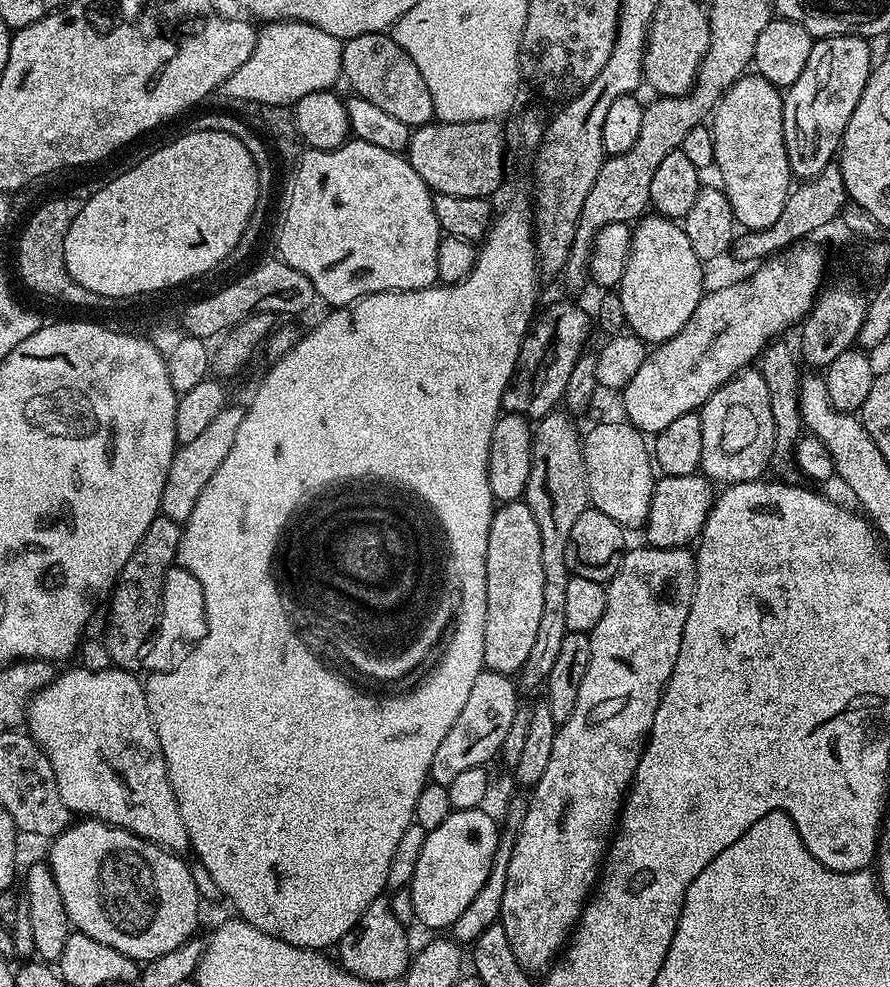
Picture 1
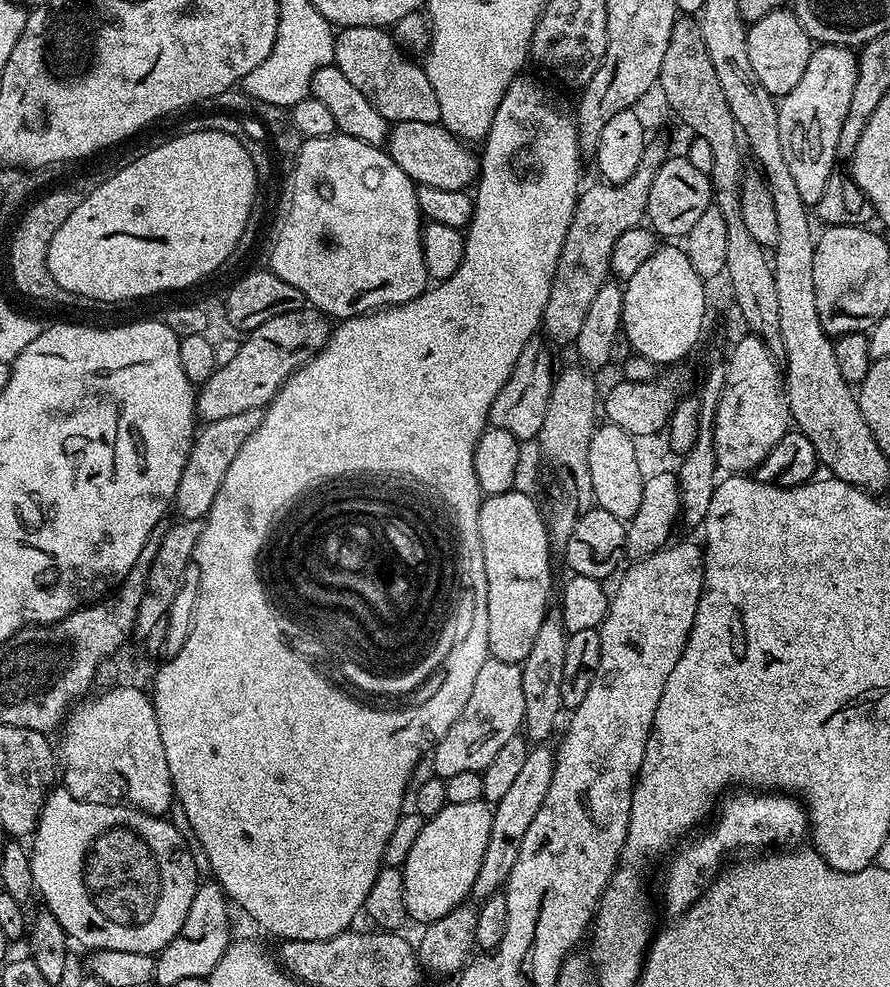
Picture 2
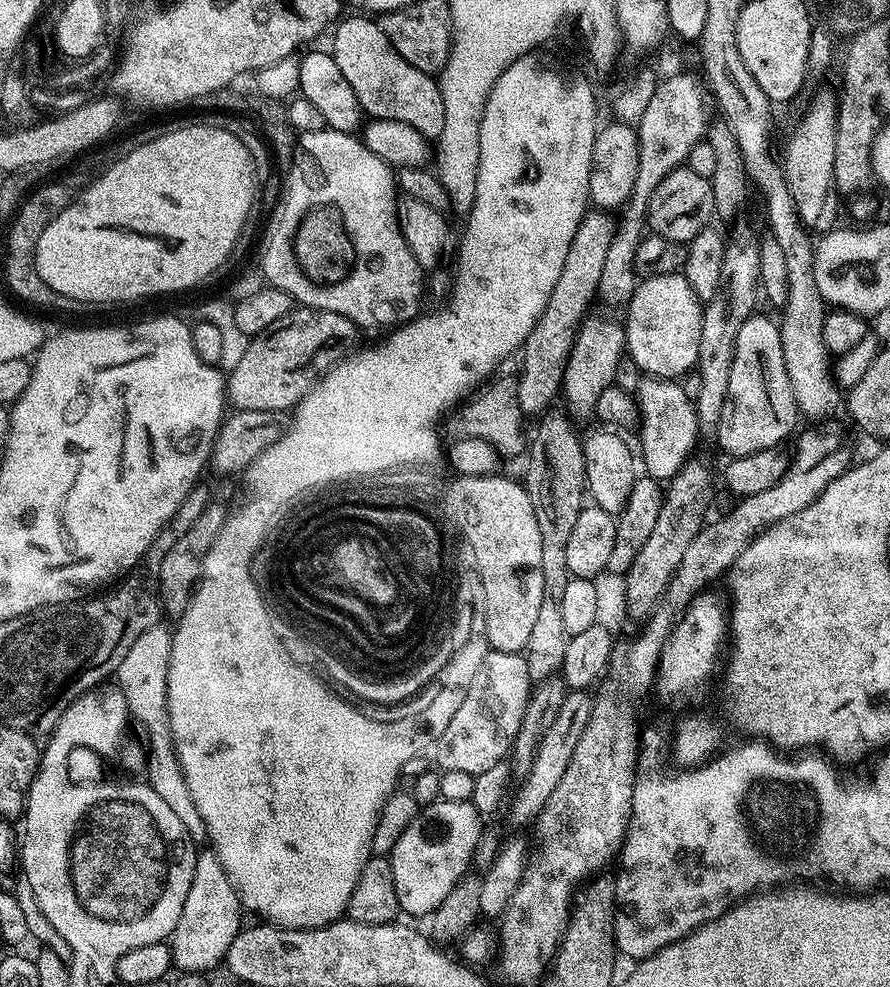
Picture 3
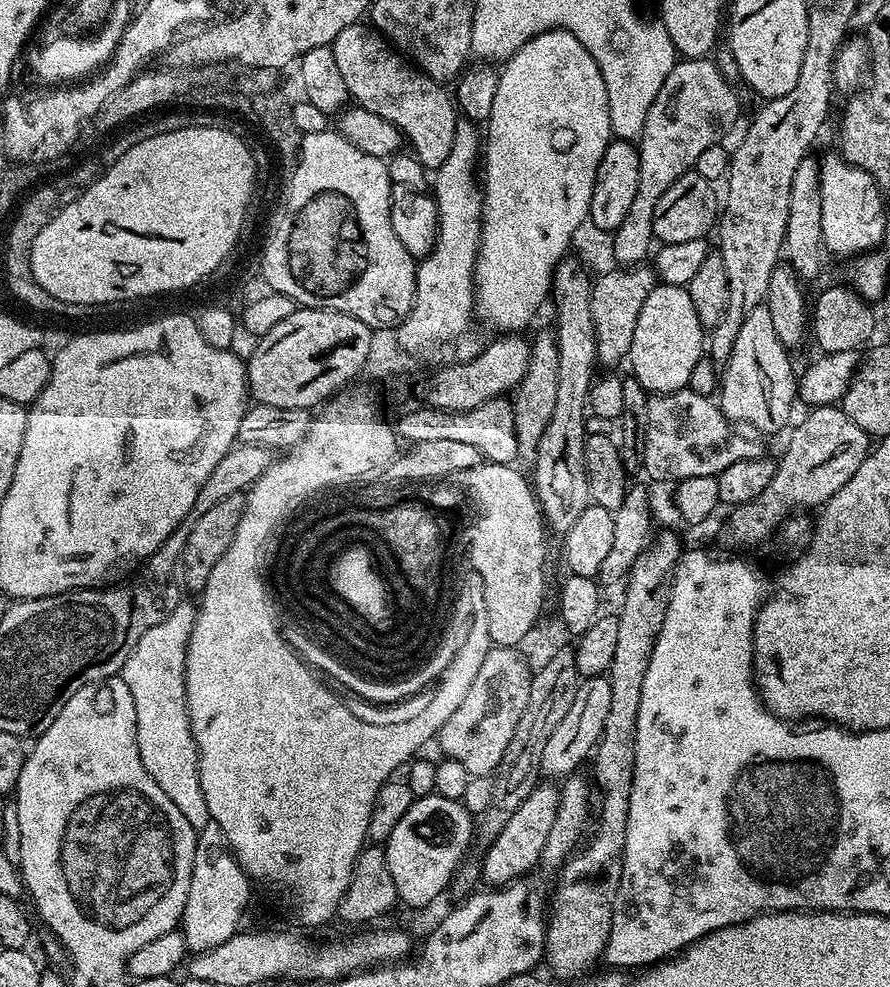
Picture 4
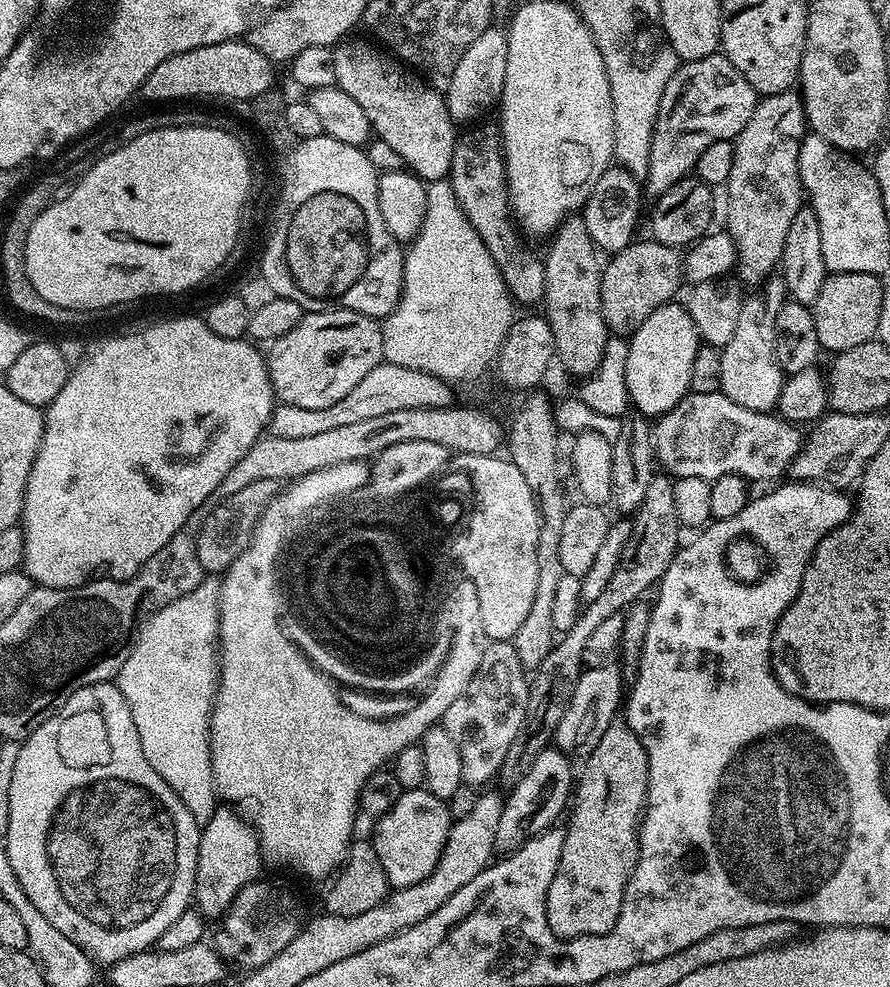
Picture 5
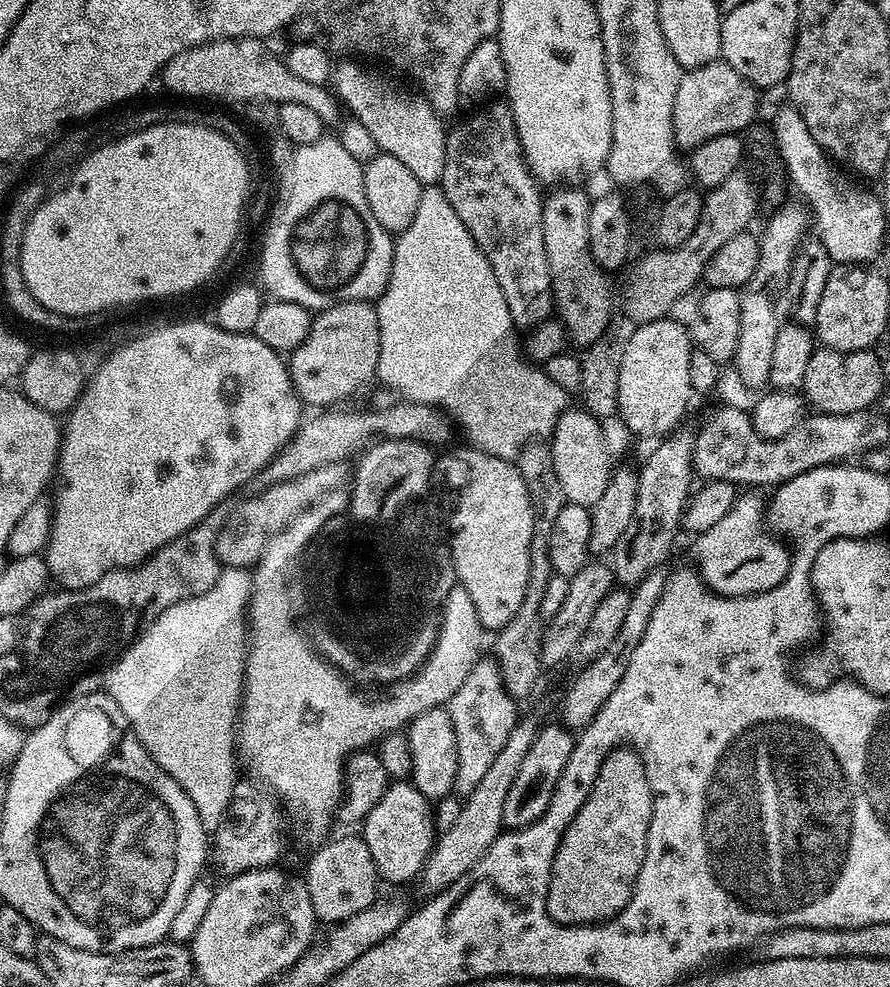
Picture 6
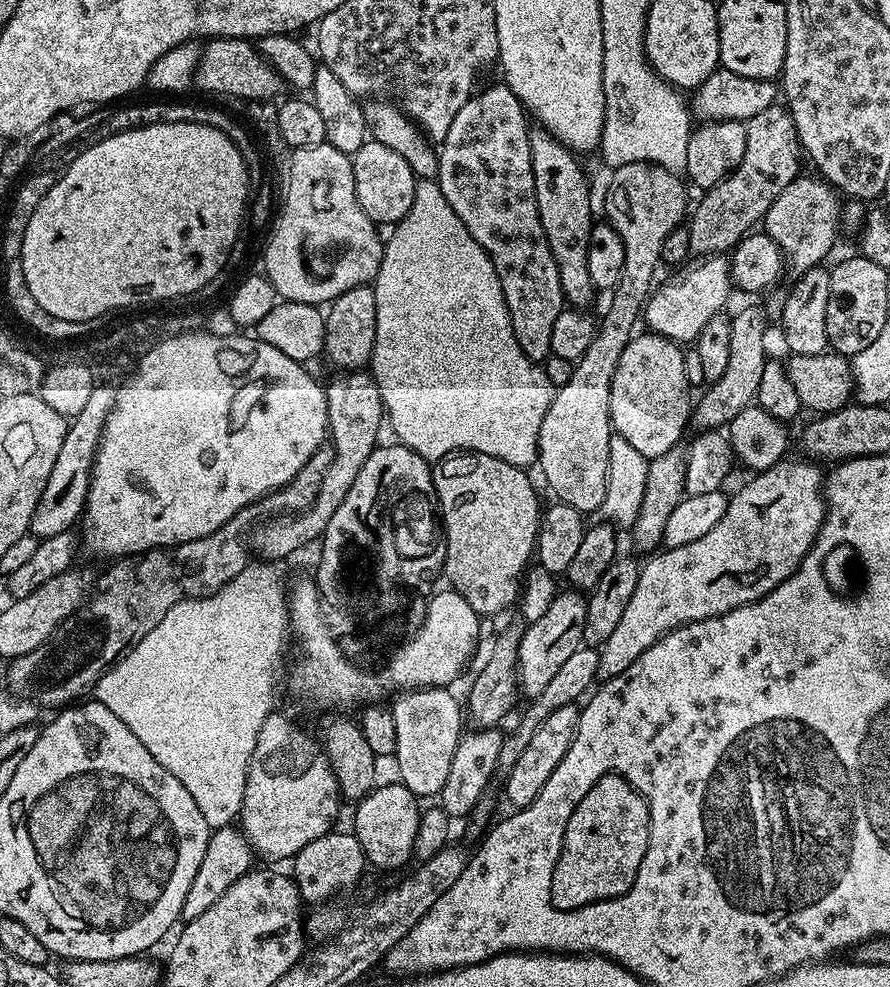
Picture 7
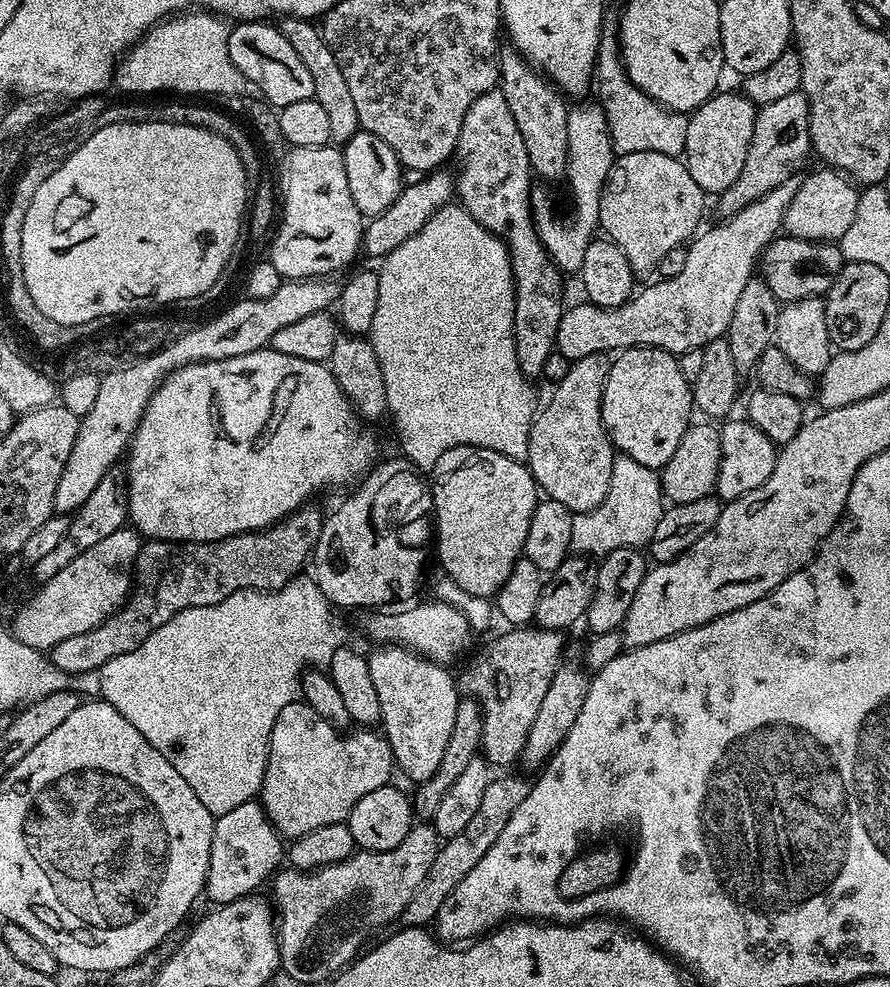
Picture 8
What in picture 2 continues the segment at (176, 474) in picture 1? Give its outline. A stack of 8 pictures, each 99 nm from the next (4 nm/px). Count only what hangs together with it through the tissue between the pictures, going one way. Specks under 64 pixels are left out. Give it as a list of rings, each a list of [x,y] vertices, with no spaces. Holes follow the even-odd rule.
[[[261,409],[245,410],[243,414],[234,414],[230,418],[218,418],[213,424],[205,423],[197,431],[192,442],[192,449],[186,458],[186,466],[182,470],[182,478],[178,481],[178,490],[174,501],[175,515],[182,520],[204,520],[210,506],[218,494],[218,486],[222,486],[222,478],[226,478],[226,470],[230,470],[230,462],[234,462],[234,454],[242,450],[246,438],[258,430],[264,417]]]

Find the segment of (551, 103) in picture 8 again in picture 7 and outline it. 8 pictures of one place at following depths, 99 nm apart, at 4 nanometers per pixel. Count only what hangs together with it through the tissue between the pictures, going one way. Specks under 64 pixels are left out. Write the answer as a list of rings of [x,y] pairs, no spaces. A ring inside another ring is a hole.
[[[532,126],[528,129],[530,138],[530,163],[534,166],[534,198],[538,198],[538,218],[542,218],[542,230],[546,234],[546,242],[554,254],[554,262],[558,262],[558,278],[562,278],[562,294],[565,301],[573,309],[584,310],[589,306],[598,289],[590,280],[590,270],[586,266],[586,250],[590,250],[590,230],[594,223],[592,217],[592,196],[588,193],[588,180],[580,169],[577,153],[567,148],[558,138],[550,135],[545,128]]]

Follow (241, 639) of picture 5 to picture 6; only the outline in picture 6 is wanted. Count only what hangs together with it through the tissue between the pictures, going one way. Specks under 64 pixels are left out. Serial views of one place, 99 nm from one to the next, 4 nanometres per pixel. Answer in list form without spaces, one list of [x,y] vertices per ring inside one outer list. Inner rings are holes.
[[[321,500],[319,504],[314,504],[302,514],[298,514],[298,518],[290,521],[288,527],[268,543],[262,558],[251,569],[252,596],[248,600],[250,639],[246,661],[246,687],[240,701],[236,729],[239,763],[243,767],[245,764],[257,781],[265,780],[269,784],[267,787],[282,801],[287,819],[288,816],[292,819],[293,834],[298,839],[312,844],[311,846],[319,845],[329,835],[328,827],[334,824],[336,810],[344,794],[345,760],[357,750],[371,749],[382,737],[407,729],[412,720],[418,718],[418,714],[447,705],[454,690],[458,690],[458,686],[466,682],[466,674],[470,674],[477,660],[481,659],[480,639],[486,636],[485,629],[481,628],[478,622],[478,614],[474,614],[474,602],[468,604],[470,600],[464,600],[458,605],[458,627],[452,632],[440,632],[436,645],[424,664],[412,676],[401,680],[391,689],[392,700],[363,700],[347,684],[349,681],[305,639],[303,632],[292,621],[292,608],[288,608],[288,580],[296,580],[296,556],[300,556],[300,544],[304,544],[304,540],[308,540],[308,536],[316,532],[320,516],[332,520],[328,512],[332,513],[332,504]]]

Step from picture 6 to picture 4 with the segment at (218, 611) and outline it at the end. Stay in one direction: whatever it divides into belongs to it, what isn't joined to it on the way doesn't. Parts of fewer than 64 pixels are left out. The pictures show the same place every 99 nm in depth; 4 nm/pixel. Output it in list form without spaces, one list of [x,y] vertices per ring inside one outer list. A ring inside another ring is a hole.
[[[195,603],[177,604],[158,626],[150,626],[142,638],[138,638],[134,650],[130,650],[130,658],[126,658],[124,667],[118,675],[124,679],[130,694],[134,698],[134,714],[136,715],[136,733],[138,734],[138,750],[142,758],[142,766],[146,766],[146,774],[158,782],[158,787],[178,806],[179,812],[190,822],[190,826],[197,830],[205,828],[210,822],[206,796],[202,794],[200,781],[200,767],[198,766],[198,750],[194,742],[192,727],[188,721],[188,699],[184,689],[184,672],[186,670],[186,654],[188,653],[188,639],[192,633],[192,625],[196,623],[198,611]]]

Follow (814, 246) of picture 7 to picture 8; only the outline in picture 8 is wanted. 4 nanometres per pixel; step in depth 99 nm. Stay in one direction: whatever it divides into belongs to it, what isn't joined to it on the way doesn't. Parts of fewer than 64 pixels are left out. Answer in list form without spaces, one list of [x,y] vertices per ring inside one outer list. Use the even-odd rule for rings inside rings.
[[[820,166],[817,172],[810,173],[808,177],[805,175],[801,179],[798,194],[794,194],[790,206],[786,206],[786,214],[782,225],[783,231],[789,236],[797,236],[803,240],[831,240],[838,242],[842,238],[842,234],[846,234],[850,222],[854,222],[854,210],[858,210],[859,197],[860,192],[857,185],[847,175],[833,167]]]

